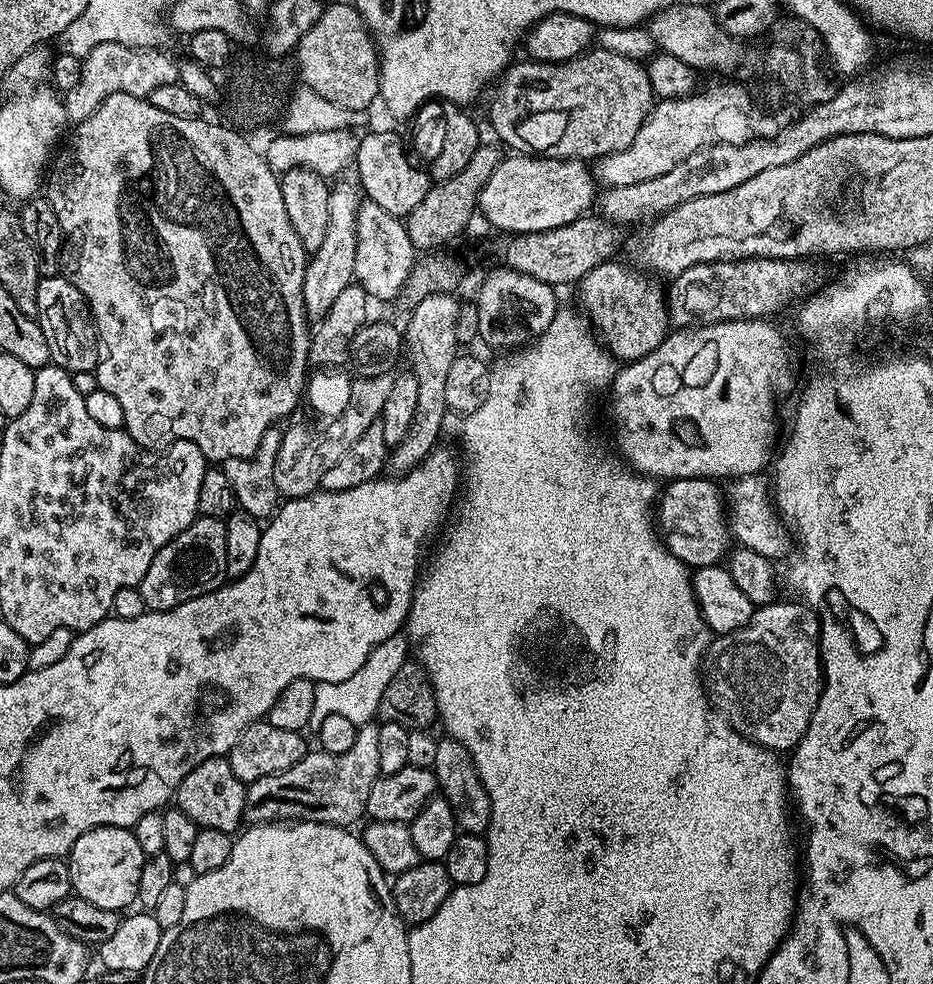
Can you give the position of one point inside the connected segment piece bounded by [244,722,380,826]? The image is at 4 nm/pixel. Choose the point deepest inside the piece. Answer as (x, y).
(326, 788)

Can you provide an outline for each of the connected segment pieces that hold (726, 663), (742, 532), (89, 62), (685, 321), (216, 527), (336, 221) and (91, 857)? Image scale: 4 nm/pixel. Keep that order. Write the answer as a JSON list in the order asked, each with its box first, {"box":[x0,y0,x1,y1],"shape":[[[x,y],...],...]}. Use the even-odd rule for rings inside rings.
[{"box":[702,602,820,754],"shape":[[[773,602],[755,609],[748,624],[724,636],[716,636],[702,657],[702,683],[709,704],[728,721],[738,735],[777,754],[791,753],[806,734],[806,726],[820,701],[820,621],[803,602]]]},{"box":[722,475,793,562],"shape":[[[763,475],[735,477],[727,481],[722,495],[726,501],[728,530],[737,545],[754,550],[773,562],[783,561],[793,551],[793,537],[770,499],[770,484]]]},{"box":[63,42,177,122],"shape":[[[106,42],[102,46],[94,46],[94,50],[90,50],[90,54],[83,57],[78,86],[74,86],[63,97],[64,109],[69,121],[79,122],[90,118],[90,114],[94,114],[94,110],[98,110],[98,106],[102,106],[102,102],[106,102],[106,98],[110,94],[130,94],[146,98],[151,92],[158,90],[158,86],[170,86],[177,83],[177,80],[176,64],[164,53],[164,50],[160,48],[131,48],[118,42]]]},{"box":[666,256,816,330],"shape":[[[753,256],[751,260],[716,260],[710,264],[690,266],[679,273],[666,288],[666,305],[671,327],[683,330],[696,325],[717,324],[723,320],[755,320],[768,318],[786,307],[791,300],[799,301],[809,294],[815,293],[816,285],[815,263],[802,260],[771,260],[765,256]]]},{"box":[138,516,229,612],"shape":[[[200,516],[182,534],[178,534],[150,562],[150,570],[138,585],[145,609],[165,612],[182,602],[210,594],[229,579],[226,570],[226,530],[224,520],[215,516]]]},{"box":[304,178,362,322],"shape":[[[340,178],[330,187],[330,222],[326,222],[326,239],[318,250],[311,253],[306,274],[304,275],[304,312],[309,321],[319,322],[323,319],[330,306],[354,280],[354,254],[358,250],[358,210],[362,203],[362,189],[355,179]]]},{"box":[66,828,145,912],"shape":[[[95,828],[90,830],[86,834],[82,834],[82,838],[78,838],[78,842],[74,842],[74,846],[68,851],[66,857],[73,893],[86,898],[86,902],[94,902],[94,906],[102,906],[102,910],[120,912],[127,904],[135,905],[137,903],[138,878],[142,875],[145,859],[142,846],[138,846],[138,838],[134,838],[132,829]]]}]

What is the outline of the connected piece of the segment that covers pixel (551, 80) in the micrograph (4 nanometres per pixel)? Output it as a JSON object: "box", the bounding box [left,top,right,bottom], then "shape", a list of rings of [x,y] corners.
{"box":[488,46,654,162],"shape":[[[599,46],[561,64],[527,63],[509,64],[491,89],[492,97],[488,100],[488,120],[496,131],[495,139],[505,149],[512,148],[508,150],[513,153],[529,152],[534,156],[549,156],[555,160],[592,162],[601,156],[626,150],[626,146],[634,142],[634,134],[638,134],[654,107],[652,87],[645,65]]]}

